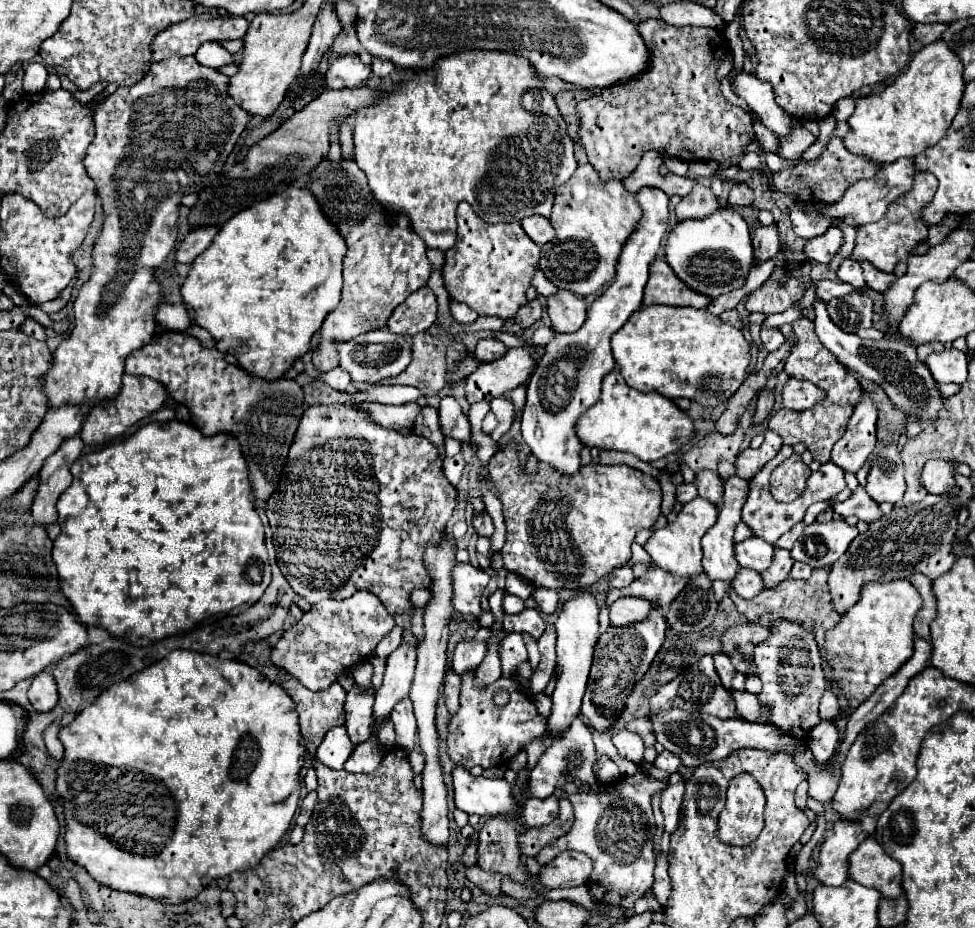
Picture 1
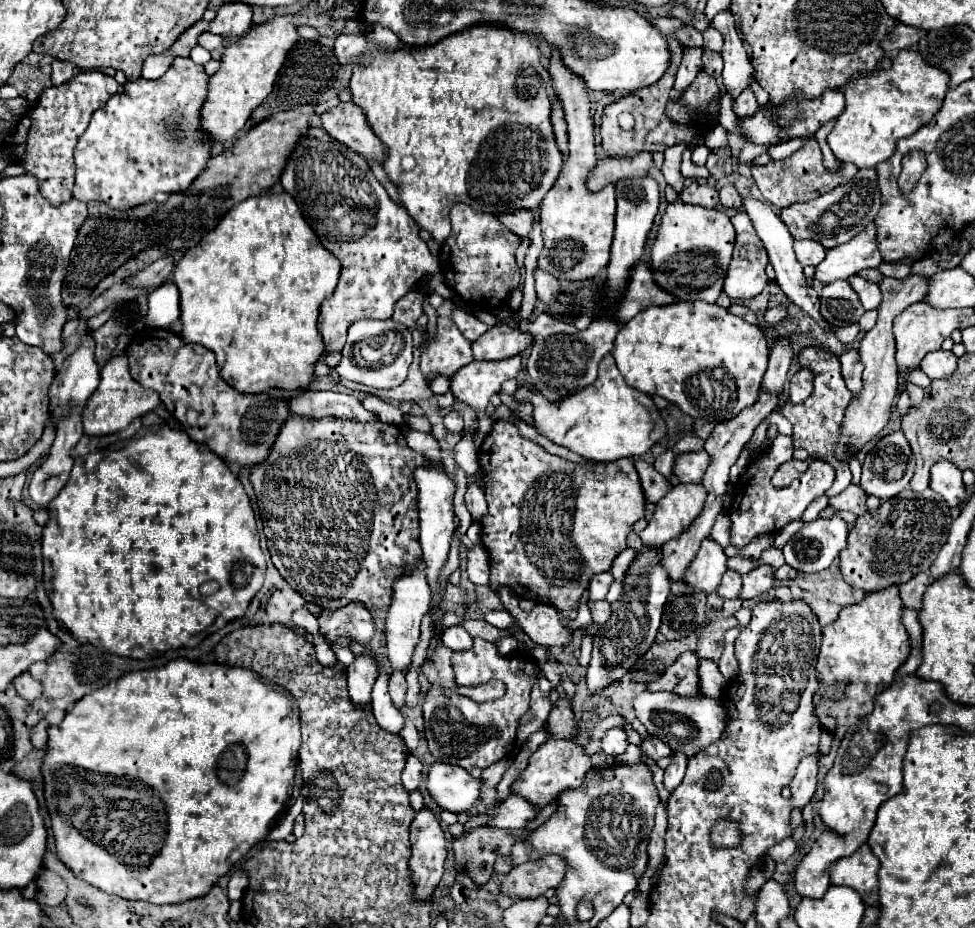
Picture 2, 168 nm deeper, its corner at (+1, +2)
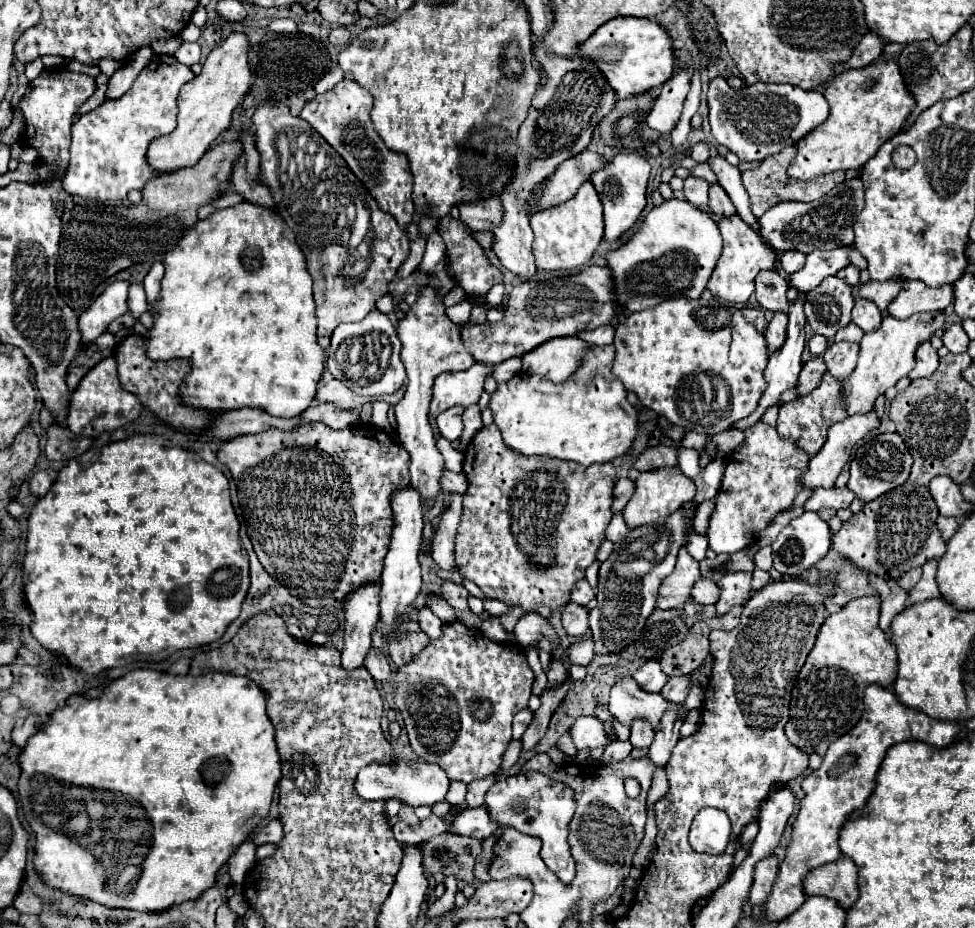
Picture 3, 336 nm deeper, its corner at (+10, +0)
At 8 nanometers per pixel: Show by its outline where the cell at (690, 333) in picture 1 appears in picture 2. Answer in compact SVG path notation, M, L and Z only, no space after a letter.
M696 300L696 302L674 302L674 304L668 304L668 306L650 306L650 308L642 310L640 314L636 314L630 322L626 322L620 328L620 332L616 336L616 342L614 342L614 352L612 354L616 358L618 370L622 372L624 380L630 386L638 388L640 392L646 392L648 396L658 394L658 396L666 398L670 404L676 404L684 414L688 414L692 418L706 418L710 422L730 420L730 418L738 416L744 408L752 406L758 400L758 394L760 394L760 388L762 388L762 378L764 378L764 372L768 368L768 344L766 344L764 332L758 326L748 324L744 318L730 314L728 308L720 308L718 304L708 304L708 302L702 302L702 300Z

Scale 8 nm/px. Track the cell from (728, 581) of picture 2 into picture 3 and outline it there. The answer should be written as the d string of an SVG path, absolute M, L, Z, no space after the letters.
M697 580L697 584L691 590L691 598L699 604L717 604L717 596L721 592L717 592L717 584L713 580Z

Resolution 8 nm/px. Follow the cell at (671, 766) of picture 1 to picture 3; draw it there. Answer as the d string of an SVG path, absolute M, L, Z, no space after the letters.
M635 720L635 724L631 726L631 738L629 742L635 748L649 748L653 742L653 728L649 726L649 722L643 720Z

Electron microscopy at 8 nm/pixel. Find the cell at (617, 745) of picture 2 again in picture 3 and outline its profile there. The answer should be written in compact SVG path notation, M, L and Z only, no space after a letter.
M581 716L577 722L571 726L571 736L577 746L577 750L595 750L607 746L609 738L603 730L603 722L595 716Z

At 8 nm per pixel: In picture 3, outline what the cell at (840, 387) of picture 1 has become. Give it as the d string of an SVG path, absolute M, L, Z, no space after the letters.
M825 372L821 384L823 386L815 388L811 394L795 398L793 402L785 403L779 408L779 420L777 420L779 436L791 440L793 444L797 444L797 448L805 450L809 456L813 456L821 450L825 436L827 436L827 428L833 422L847 418L845 404L841 404L841 382L837 378L833 378L829 372Z

